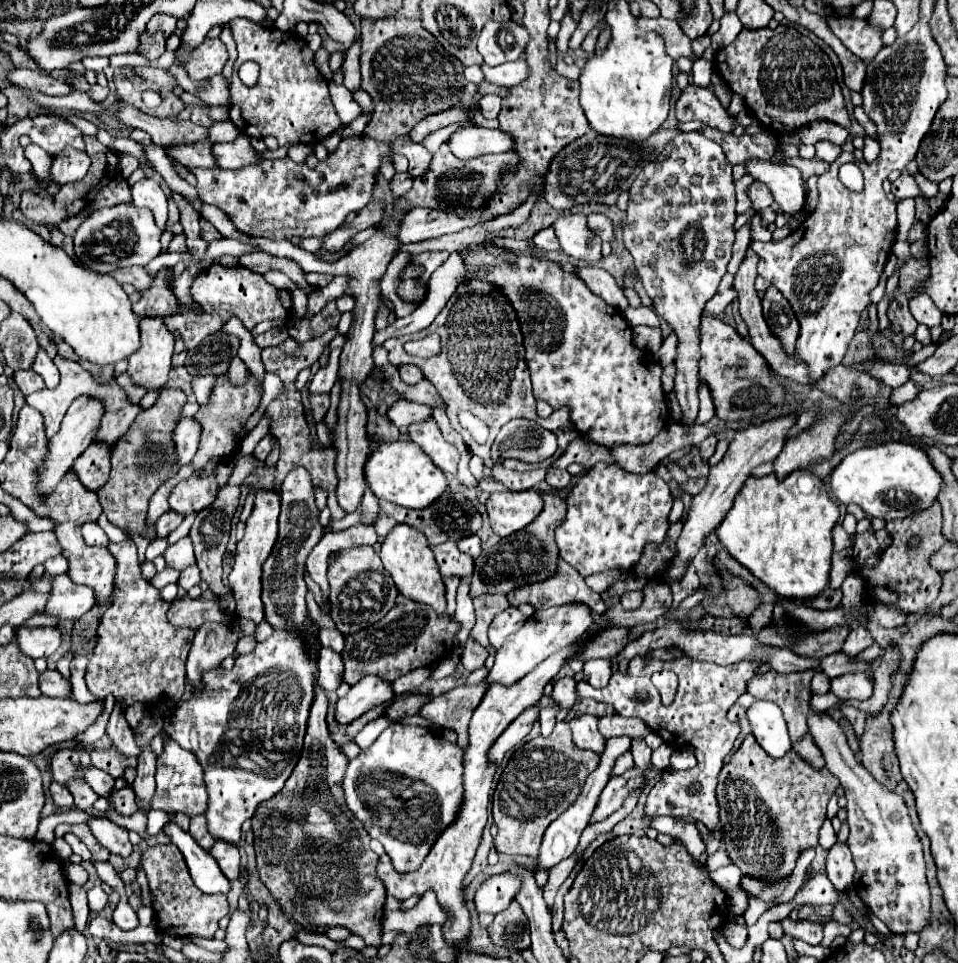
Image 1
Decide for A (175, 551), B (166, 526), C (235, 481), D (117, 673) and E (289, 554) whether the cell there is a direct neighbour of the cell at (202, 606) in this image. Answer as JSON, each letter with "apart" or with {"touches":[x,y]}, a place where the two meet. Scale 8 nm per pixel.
{"A":"apart","B":"apart","C":{"touches":[212,592]},"D":{"touches":[175,624]},"E":"apart"}

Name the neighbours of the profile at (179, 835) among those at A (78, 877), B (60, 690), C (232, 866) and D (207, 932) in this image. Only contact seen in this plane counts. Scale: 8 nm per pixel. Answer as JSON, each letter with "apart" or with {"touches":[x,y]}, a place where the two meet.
{"A":"apart","B":"apart","C":{"touches":[219,866]},"D":{"touches":[190,873]}}

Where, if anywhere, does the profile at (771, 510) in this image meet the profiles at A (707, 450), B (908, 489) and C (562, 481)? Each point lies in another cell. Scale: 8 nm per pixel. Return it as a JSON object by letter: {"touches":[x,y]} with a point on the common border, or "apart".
{"A":"apart","B":{"touches":[832,495]},"C":"apart"}

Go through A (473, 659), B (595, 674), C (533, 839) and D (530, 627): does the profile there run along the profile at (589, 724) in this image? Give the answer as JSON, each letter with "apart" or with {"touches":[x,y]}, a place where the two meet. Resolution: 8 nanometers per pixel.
{"A":"apart","B":"apart","C":{"touches":[569,726]},"D":"apart"}

